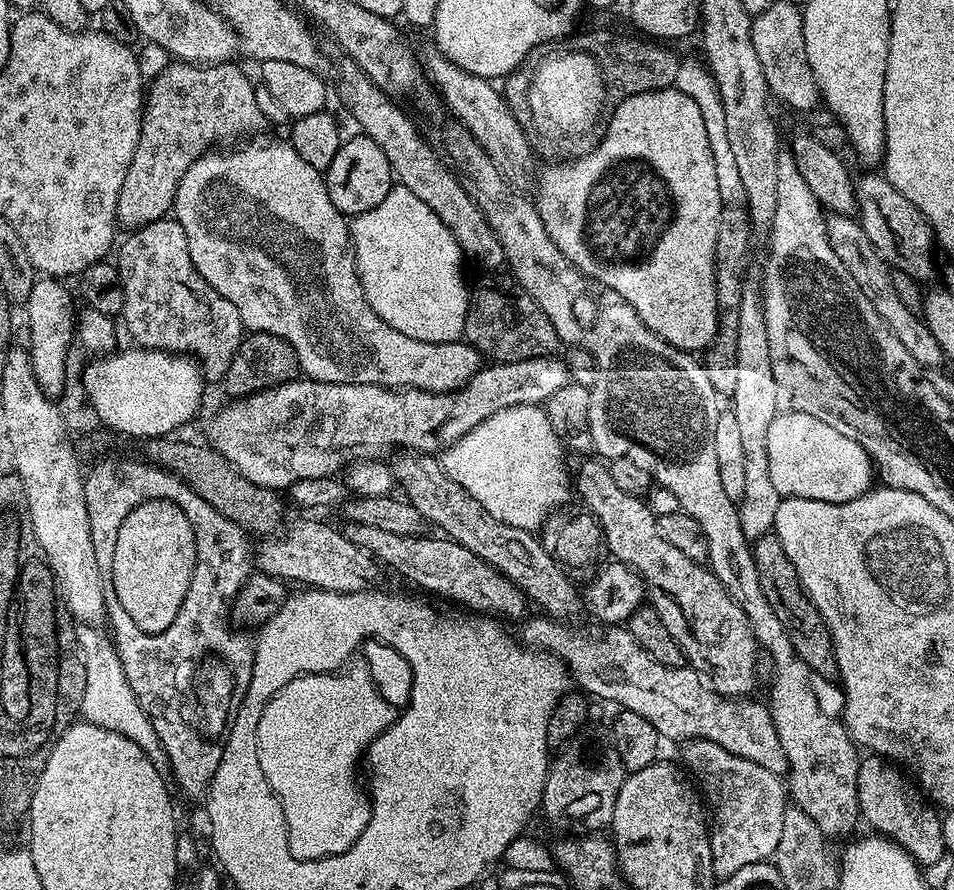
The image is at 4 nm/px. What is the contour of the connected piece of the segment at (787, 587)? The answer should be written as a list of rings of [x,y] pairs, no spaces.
[[[768,531],[764,536],[754,540],[751,550],[758,570],[758,578],[762,582],[762,594],[766,594],[766,602],[770,602],[774,614],[778,614],[778,620],[788,632],[798,658],[818,674],[829,678],[835,677],[836,657],[832,654],[832,640],[824,624],[824,617],[816,610],[809,595],[804,594],[805,585],[798,578],[790,558],[786,558],[786,550],[782,550],[782,542],[778,542],[775,532]]]

